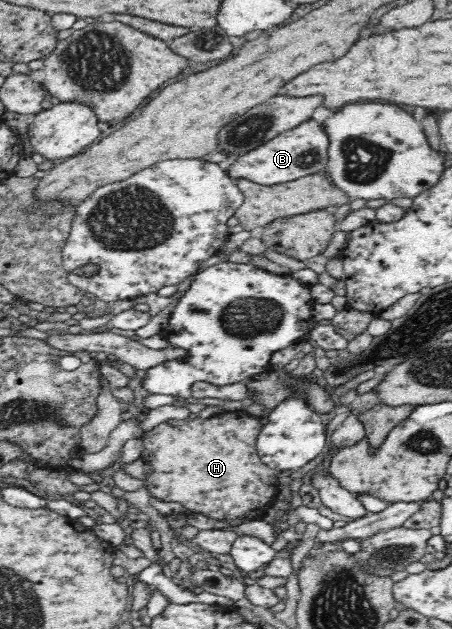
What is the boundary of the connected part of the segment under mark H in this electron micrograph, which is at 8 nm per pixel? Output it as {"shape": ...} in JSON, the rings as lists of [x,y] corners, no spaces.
{"shape":[[[243,409],[225,411],[211,419],[187,418],[177,422],[163,421],[144,431],[139,437],[143,442],[142,458],[149,464],[146,484],[151,495],[181,505],[185,515],[201,514],[217,522],[261,517],[279,500],[277,474],[279,469],[269,467],[257,451],[256,441],[263,429],[260,418],[250,416]]]}

